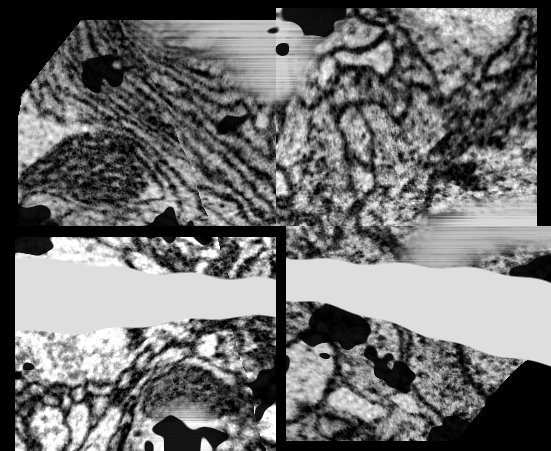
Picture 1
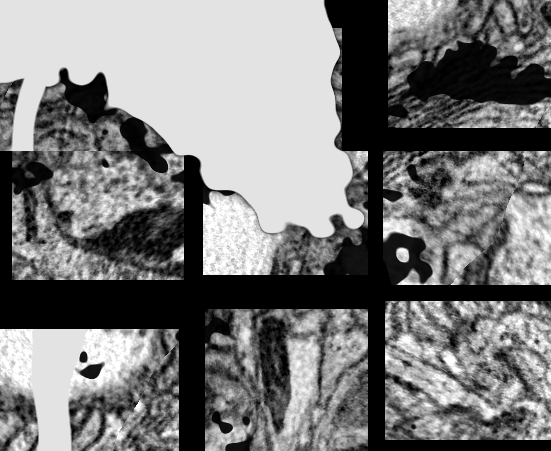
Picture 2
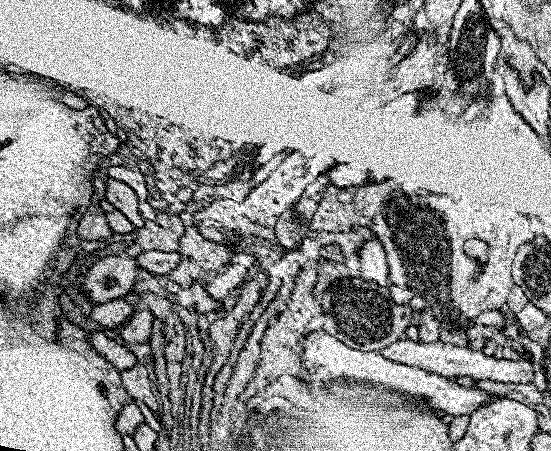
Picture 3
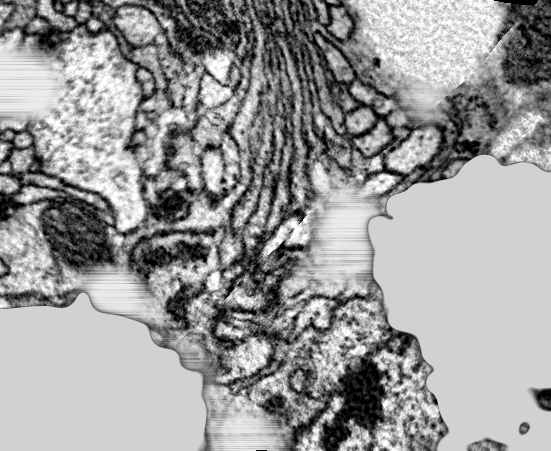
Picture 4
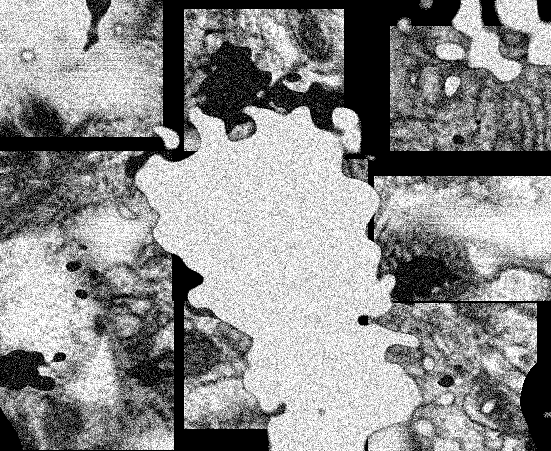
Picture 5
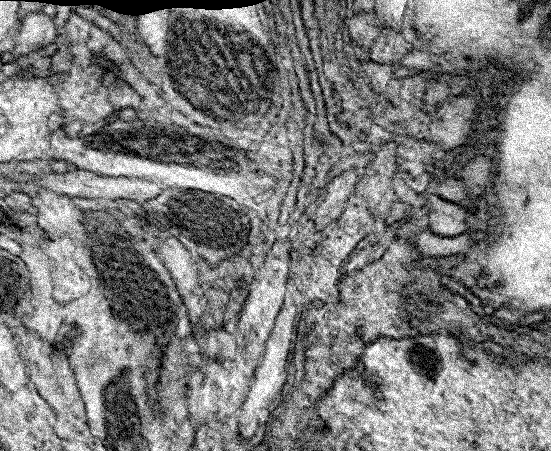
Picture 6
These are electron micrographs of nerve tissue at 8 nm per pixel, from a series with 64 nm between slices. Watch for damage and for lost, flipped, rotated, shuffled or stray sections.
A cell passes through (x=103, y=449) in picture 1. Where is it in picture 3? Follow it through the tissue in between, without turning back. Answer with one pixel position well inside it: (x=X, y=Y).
(x=434, y=356)

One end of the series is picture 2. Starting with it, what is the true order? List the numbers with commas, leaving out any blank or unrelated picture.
2, 4, 1, 5, 3, 6

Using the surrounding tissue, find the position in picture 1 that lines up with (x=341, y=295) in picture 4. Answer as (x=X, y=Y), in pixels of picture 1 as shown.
(x=360, y=211)

